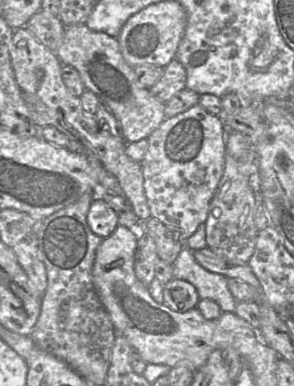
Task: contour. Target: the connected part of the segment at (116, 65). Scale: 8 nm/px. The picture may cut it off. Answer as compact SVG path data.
M85 23L75 24L65 29L62 42L55 53L63 65L73 66L79 72L86 90L95 93L100 99L100 103L112 112L120 124L120 135L126 142L131 143L146 139L166 118L166 104L154 97L150 90L137 80L133 67L126 63L121 53L116 37L104 32L93 31Z

